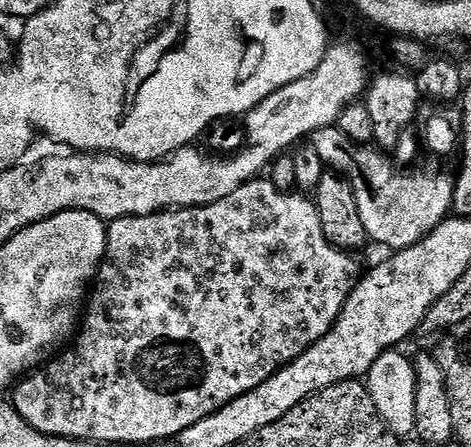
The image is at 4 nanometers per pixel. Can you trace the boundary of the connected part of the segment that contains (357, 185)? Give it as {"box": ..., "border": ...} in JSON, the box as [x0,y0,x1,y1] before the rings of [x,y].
{"box":[311,125,453,252],"border":[[[336,125],[315,132],[311,137],[311,146],[315,149],[315,153],[319,153],[319,157],[325,162],[330,172],[344,177],[351,185],[351,189],[355,189],[355,205],[359,205],[359,218],[363,221],[366,236],[373,240],[381,235],[382,245],[389,247],[390,252],[402,251],[423,241],[450,214],[453,205],[452,182],[447,181],[440,187],[433,179],[421,179],[417,187],[409,187],[408,177],[393,171],[392,165],[387,160],[381,159],[385,157],[380,150],[366,149],[364,146],[351,142],[347,133],[340,131]]]}

